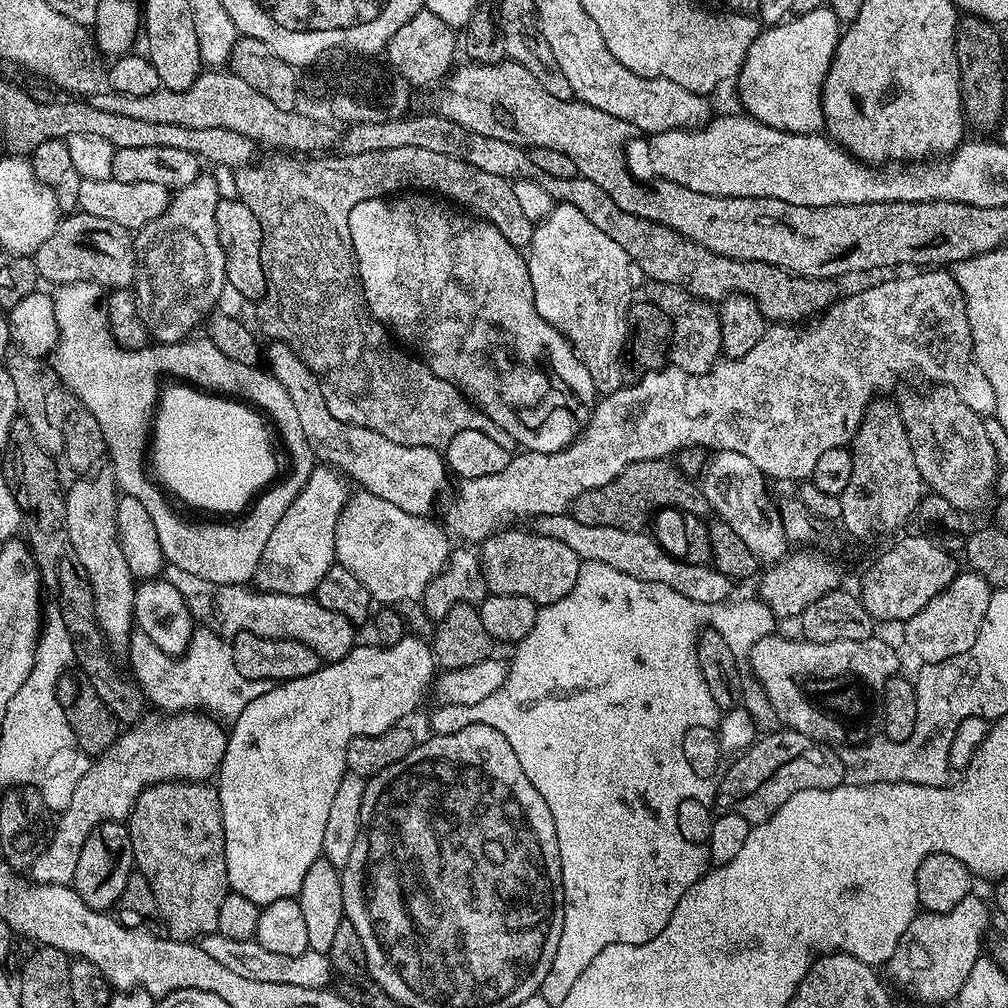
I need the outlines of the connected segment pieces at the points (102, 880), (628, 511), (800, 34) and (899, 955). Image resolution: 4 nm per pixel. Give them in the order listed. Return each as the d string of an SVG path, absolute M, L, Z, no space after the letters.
M111 820L102 822L82 842L82 850L78 854L78 870L74 870L71 887L86 902L86 906L97 910L115 909L122 890L126 890L126 882L134 871L134 850L130 842L127 823Z
M668 458L634 462L628 464L626 470L622 470L622 474L618 474L618 478L606 482L606 486L598 486L594 490L583 492L573 502L570 512L578 522L582 522L586 526L614 526L618 530L626 530L627 532L641 531L645 527L644 523L647 525L662 508L677 508L683 513L692 513L703 518L707 517L710 512L708 499L704 497L701 485L697 481L695 484L692 480L695 479L689 478L681 472L679 467Z
M827 6L815 8L793 18L796 19L783 20L779 24L761 29L758 38L750 44L736 83L740 88L743 111L755 120L788 133L818 134L825 127L821 91L826 74L829 73L830 62L837 50L837 42L842 35L842 22L832 8Z
M969 894L954 906L954 910L945 912L921 911L906 926L906 934L898 942L898 950L888 959L886 971L887 979L897 984L908 996L913 996L916 1000L925 1000L928 1004L940 1004L943 1000L955 1001L958 990L962 990L962 982L966 982L966 977L970 975L970 970L974 962L982 955L980 948L984 944L984 935L988 932L988 904L984 900L979 900L976 894Z

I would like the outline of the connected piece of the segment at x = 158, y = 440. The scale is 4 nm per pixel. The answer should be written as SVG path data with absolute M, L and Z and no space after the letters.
M195 386L183 387L165 387L158 397L150 456L151 459L152 456L156 459L154 472L159 483L173 497L176 495L178 499L185 500L196 508L205 508L208 512L236 512L239 508L247 509L253 503L254 497L265 491L277 475L276 456L272 453L272 440L268 437L269 425L265 417L255 407L239 399L209 394Z

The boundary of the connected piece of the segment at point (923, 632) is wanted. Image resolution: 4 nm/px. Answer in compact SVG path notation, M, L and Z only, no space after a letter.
M971 570L961 571L914 618L903 621L904 640L908 648L924 660L925 665L942 662L946 658L954 658L958 654L966 654L970 646L974 646L974 638L978 638L978 630L982 626L982 618L986 618L986 606L990 606L990 598L994 589L978 573Z

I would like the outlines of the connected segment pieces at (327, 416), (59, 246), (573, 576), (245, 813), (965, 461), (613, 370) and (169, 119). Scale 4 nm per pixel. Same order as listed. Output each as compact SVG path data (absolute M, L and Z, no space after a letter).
M272 340L269 345L269 348L263 349L263 359L266 364L268 360L267 367L272 377L284 386L294 401L313 457L338 469L351 481L357 480L360 483L357 485L363 491L378 498L386 498L386 502L394 502L398 510L406 510L415 516L428 516L436 495L443 490L444 483L450 480L443 455L437 449L426 446L402 446L398 442L390 442L390 438L386 438L381 432L342 422L330 407L320 377L315 376L297 358L294 349L281 340Z
M79 210L61 219L54 234L38 246L34 259L39 279L49 280L52 286L90 280L108 290L127 288L138 275L133 229Z
M497 530L479 545L478 555L482 574L488 583L489 593L497 592L498 594L518 594L530 598L538 606L553 604L558 602L558 598L566 598L570 590L574 590L574 582L578 582L580 565L582 563L578 554L570 550L563 542L558 542L554 538L541 536L535 530L529 532L508 532L512 530Z
M413 634L404 635L397 645L381 647L376 642L371 644L361 643L353 648L346 658L325 663L320 671L306 674L306 678L294 678L277 683L269 687L260 698L254 699L240 716L237 716L228 732L228 745L226 754L220 763L218 773L218 791L220 805L222 806L222 826L226 838L226 870L228 871L228 886L231 891L242 894L242 898L250 898L250 902L266 905L279 900L290 900L299 897L302 880L306 872L316 860L321 859L324 847L322 846L322 833L326 831L326 818L330 815L330 806L334 802L334 794L338 790L338 782L342 782L346 771L346 746L359 736L373 736L382 734L386 730L397 727L416 707L424 696L424 691L429 691L430 685L438 675L436 655L432 652L432 645L427 639L419 640Z
M932 386L929 392L921 396L908 396L904 401L899 401L900 417L906 426L906 434L910 438L910 446L914 450L914 463L918 465L918 474L925 485L935 495L946 498L950 506L961 514L976 512L993 503L998 461L994 454L994 446L990 437L986 435L985 417L979 412L970 410L966 402L947 386Z
M556 204L550 210L550 214L542 221L539 221L532 229L532 240L528 243L526 249L526 259L528 269L530 270L530 286L534 286L534 306L538 306L538 314L542 314L542 318L546 318L546 322L550 322L550 326L554 326L565 338L572 344L573 350L579 356L581 362L586 366L586 370L590 370L590 378L594 382L597 393L607 394L616 392L625 383L624 380L624 364L620 359L625 359L626 345L628 344L628 306L633 303L634 296L632 292L632 272L633 265L630 263L626 250L622 250L622 246L618 246L618 242L613 242L607 234L602 234L602 230L598 230L598 226L594 226L594 222L590 222L590 218L586 218L586 214L582 214L576 207L569 204Z
M204 70L186 90L170 90L161 86L154 94L123 96L111 90L101 90L91 97L91 104L107 113L122 114L145 122L186 126L193 130L222 127L272 148L289 148L292 154L318 154L332 150L338 144L338 132L331 123L320 123L308 118L301 110L278 110L266 94L258 94L254 86L246 86L231 70Z

